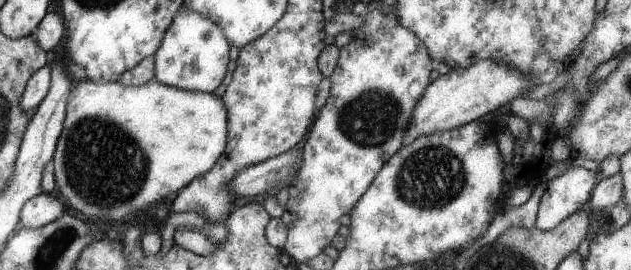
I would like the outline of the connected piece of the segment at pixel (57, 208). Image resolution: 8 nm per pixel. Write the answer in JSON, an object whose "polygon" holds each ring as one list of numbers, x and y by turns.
{"polygon":[[41,192,23,206,20,227,40,228,67,214,65,204,57,196]]}

